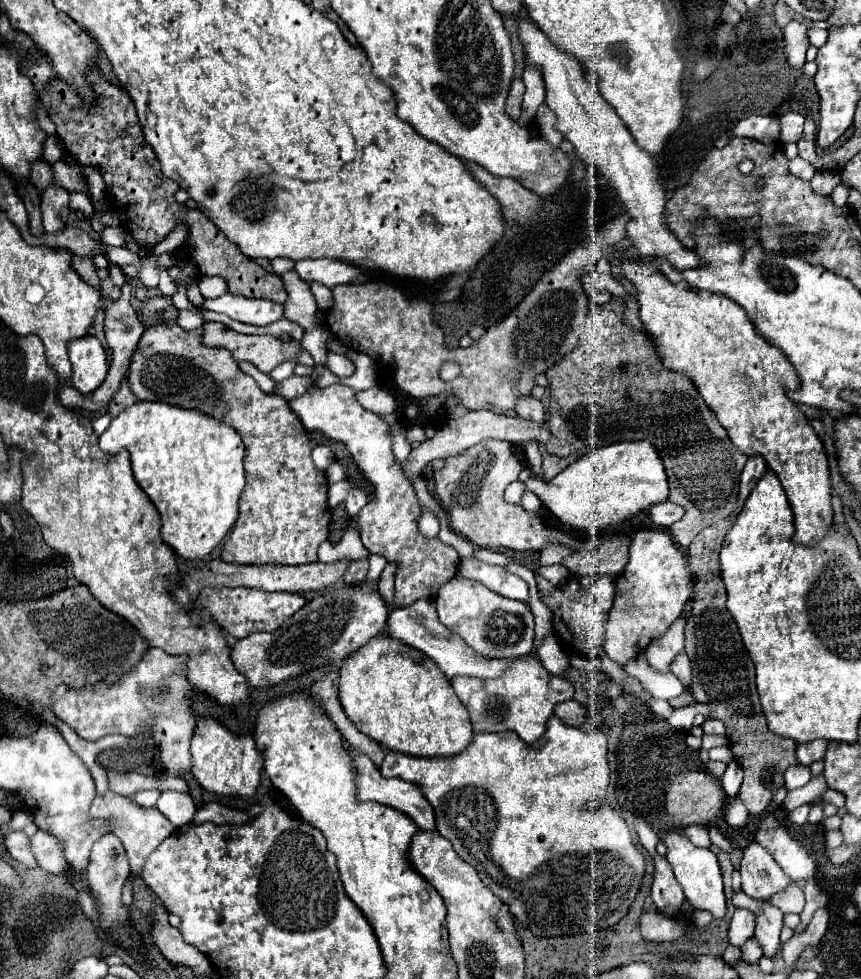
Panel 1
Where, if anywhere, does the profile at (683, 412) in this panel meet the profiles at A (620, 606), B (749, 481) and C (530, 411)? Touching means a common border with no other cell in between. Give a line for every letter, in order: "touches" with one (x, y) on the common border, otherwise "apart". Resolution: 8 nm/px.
A: touches (675, 542)
B: touches (738, 488)
C: touches (525, 419)

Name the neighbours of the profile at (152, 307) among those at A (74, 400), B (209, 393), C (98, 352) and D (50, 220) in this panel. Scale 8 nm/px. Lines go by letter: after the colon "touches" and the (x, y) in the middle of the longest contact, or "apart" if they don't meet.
A: touches (139, 319)
B: touches (160, 324)
C: apart
D: apart

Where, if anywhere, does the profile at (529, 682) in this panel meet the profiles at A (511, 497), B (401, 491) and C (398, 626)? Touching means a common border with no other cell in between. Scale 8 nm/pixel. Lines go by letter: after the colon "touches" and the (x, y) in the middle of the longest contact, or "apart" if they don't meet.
A: apart
B: apart
C: touches (480, 677)

